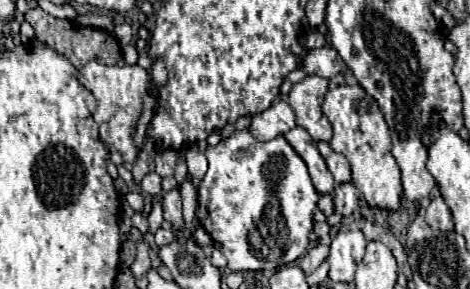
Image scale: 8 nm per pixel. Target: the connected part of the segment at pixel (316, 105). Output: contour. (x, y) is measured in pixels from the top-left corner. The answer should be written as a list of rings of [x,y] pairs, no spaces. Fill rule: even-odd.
[[[307,75],[303,81],[295,83],[289,93],[289,105],[297,113],[297,125],[307,129],[315,141],[329,141],[333,135],[331,121],[321,111],[327,83],[325,77]]]

